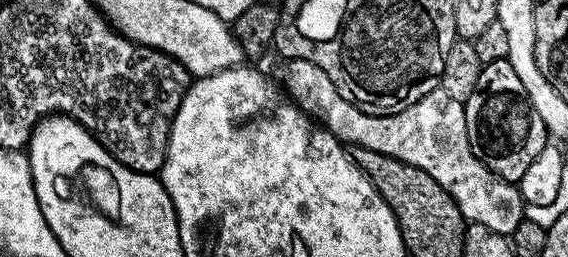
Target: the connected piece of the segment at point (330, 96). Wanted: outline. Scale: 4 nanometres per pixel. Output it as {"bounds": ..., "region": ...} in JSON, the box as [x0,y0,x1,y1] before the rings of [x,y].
{"bounds":[283,59,526,236],"region":[[[290,59],[287,60],[286,67],[288,67],[288,72],[284,75],[285,84],[283,83],[286,94],[289,100],[295,103],[305,115],[319,121],[345,145],[374,149],[374,153],[394,157],[406,165],[414,165],[418,169],[430,173],[430,177],[434,177],[434,181],[438,181],[438,185],[442,185],[442,189],[446,189],[446,193],[450,193],[450,197],[454,197],[458,209],[468,223],[486,225],[486,229],[490,229],[494,233],[511,236],[512,231],[518,229],[520,222],[526,218],[526,204],[523,197],[520,196],[519,186],[498,178],[490,168],[482,165],[482,161],[478,161],[478,157],[474,157],[474,153],[470,149],[470,141],[466,137],[464,104],[461,100],[450,97],[450,93],[437,89],[426,93],[426,97],[422,97],[422,101],[393,115],[367,115],[355,103],[346,101],[346,97],[342,97],[338,93],[338,89],[334,89],[334,81],[330,81],[330,77],[326,77],[326,73],[322,73],[322,69],[318,69],[318,65],[314,65],[314,61]]]}

